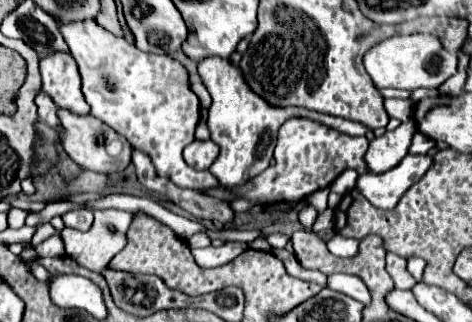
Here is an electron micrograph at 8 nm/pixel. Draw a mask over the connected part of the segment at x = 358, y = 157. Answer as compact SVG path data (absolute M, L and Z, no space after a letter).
M294 117L288 119L278 131L278 143L274 151L276 165L266 169L254 181L250 181L250 185L232 191L246 199L256 199L264 203L300 201L310 193L328 187L344 169L356 169L358 173L366 173L366 163L362 163L366 147L368 147L366 137L348 137L322 123Z

